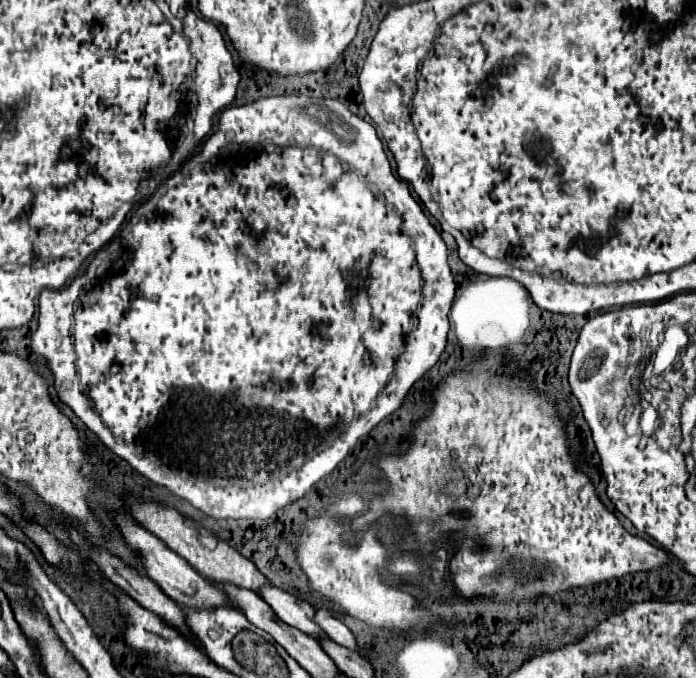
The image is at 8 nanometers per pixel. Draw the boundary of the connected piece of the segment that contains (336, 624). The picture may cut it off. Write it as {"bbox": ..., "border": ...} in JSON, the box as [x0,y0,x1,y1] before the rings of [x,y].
{"bbox":[316,610,358,652],"border":[[[318,610],[316,612],[316,622],[322,626],[322,630],[340,646],[348,648],[348,650],[354,650],[358,652],[358,644],[356,644],[356,638],[354,634],[340,622],[336,620],[328,610]]]}

